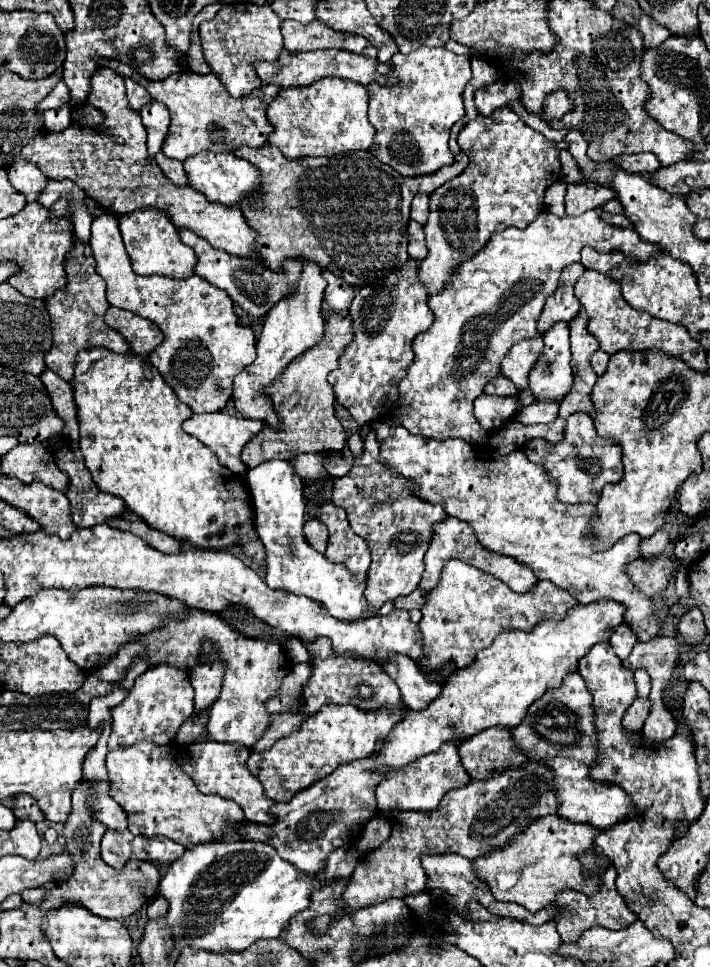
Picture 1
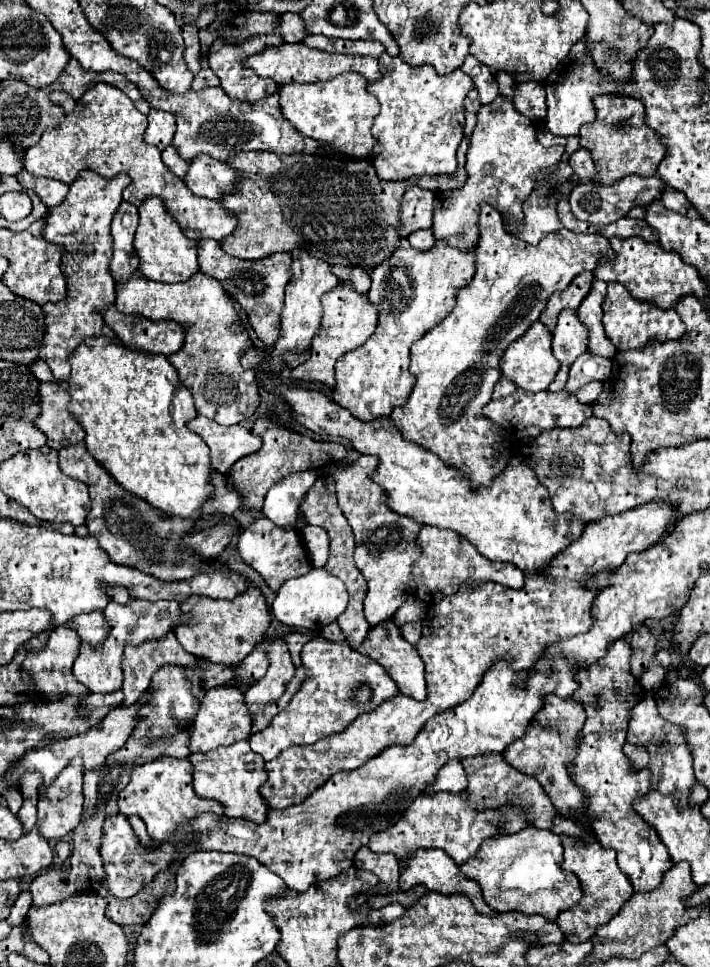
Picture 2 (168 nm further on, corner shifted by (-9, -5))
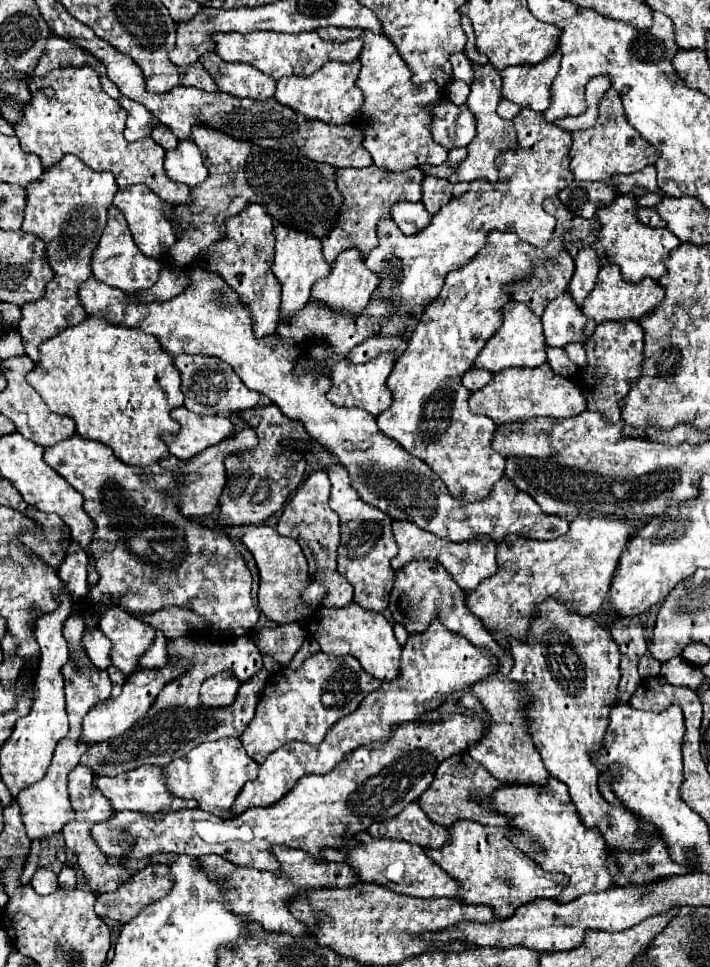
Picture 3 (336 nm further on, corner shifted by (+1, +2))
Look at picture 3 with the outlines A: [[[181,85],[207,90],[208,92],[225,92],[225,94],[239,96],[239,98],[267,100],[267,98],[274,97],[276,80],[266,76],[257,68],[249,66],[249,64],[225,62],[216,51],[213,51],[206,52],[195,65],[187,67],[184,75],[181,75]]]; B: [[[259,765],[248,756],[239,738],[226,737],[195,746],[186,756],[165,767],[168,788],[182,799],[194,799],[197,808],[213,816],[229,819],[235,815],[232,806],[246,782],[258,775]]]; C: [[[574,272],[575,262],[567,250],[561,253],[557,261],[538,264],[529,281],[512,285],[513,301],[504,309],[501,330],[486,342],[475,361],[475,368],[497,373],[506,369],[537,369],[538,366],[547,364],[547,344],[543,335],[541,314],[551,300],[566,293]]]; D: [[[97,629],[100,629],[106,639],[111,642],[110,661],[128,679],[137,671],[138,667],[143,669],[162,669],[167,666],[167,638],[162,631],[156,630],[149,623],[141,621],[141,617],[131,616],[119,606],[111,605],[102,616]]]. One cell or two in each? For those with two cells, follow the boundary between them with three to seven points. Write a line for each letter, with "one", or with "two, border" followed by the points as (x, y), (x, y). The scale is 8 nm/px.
A: two, border (198, 61), (213, 79), (218, 90)
B: one
C: two, border (513, 301), (522, 301), (533, 313), (540, 317)
D: two, border (158, 631), (153, 642), (138, 660), (141, 666)

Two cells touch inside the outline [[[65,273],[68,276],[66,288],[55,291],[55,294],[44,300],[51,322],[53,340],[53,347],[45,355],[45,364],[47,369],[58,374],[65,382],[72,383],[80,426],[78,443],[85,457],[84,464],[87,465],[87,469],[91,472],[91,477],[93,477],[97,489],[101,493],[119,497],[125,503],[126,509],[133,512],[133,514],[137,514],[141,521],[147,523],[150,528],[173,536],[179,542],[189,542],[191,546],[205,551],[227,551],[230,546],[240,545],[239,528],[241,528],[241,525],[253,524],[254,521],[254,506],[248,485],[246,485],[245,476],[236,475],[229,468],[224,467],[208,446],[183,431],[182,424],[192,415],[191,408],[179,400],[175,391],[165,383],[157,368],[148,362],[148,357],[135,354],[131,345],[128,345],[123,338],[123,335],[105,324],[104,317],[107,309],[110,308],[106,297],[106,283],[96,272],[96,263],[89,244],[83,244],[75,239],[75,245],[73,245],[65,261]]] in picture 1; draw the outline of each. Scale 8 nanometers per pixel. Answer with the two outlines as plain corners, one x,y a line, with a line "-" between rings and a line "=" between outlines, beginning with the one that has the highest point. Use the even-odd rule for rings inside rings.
75,239
65,261
65,273
68,276
66,288
55,291
44,300
51,322
53,347
45,355
47,369
58,374
65,382
74,383
76,357
79,352
90,348
103,347
115,354
133,354
131,345
105,324
105,314
110,308
106,297
106,283
96,272
96,263
89,244
=
90,348
79,352
76,357
76,367
74,372
74,400
77,407
77,418
80,426
80,437
78,440
81,452
85,457
87,469
91,472
91,477
101,493
112,494
117,496
125,503
126,509
137,514
141,521
147,523
150,528
173,536
179,542
189,542
191,546
205,551
227,551
230,546
240,545
239,528
241,525
253,524
254,506
252,496
246,485
245,476
236,475
229,468
219,463
216,454
208,446
197,438
183,431
182,424
192,415
192,410
183,404
175,394
175,391
165,383
162,376
155,366
148,362
148,357
133,354
115,354
106,348

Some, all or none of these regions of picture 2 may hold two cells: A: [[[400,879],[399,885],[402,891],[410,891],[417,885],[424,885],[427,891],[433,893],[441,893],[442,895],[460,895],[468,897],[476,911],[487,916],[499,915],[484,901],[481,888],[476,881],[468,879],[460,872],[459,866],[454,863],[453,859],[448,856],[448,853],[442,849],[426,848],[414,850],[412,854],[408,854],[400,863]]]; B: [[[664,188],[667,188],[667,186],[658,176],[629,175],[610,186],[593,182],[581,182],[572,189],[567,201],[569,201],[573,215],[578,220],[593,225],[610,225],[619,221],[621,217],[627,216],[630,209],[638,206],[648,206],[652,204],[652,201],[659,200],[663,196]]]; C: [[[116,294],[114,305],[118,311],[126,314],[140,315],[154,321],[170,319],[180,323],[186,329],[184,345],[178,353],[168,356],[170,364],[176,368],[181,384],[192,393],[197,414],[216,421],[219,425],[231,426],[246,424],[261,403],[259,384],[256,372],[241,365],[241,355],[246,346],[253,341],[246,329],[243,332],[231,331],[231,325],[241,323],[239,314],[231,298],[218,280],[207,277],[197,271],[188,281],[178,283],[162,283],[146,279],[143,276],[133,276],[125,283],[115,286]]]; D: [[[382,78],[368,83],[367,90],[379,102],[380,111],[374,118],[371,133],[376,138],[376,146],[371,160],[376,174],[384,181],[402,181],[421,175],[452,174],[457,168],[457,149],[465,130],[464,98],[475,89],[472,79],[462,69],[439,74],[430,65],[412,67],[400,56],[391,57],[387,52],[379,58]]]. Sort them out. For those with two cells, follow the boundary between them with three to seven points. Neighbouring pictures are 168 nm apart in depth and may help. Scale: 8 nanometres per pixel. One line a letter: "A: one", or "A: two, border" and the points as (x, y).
A: one
B: one
C: one
D: one

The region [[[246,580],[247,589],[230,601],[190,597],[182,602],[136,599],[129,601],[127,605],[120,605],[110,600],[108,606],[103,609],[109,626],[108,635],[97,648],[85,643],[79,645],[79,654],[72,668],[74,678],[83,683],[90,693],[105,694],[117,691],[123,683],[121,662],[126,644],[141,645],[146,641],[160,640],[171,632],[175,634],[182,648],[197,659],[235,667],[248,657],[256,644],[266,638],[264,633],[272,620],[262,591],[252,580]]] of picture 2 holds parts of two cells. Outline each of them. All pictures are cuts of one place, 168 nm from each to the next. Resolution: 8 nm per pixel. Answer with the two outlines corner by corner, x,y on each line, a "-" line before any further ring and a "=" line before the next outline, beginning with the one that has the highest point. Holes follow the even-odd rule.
246,580
247,589
234,600
212,601
190,597
189,600
179,602
183,620
174,624
173,633
185,651
195,655
197,659
235,667
248,657
256,644
266,638
264,633
271,625
271,611
259,587
252,580
=
143,599
131,600
127,605
120,605
110,600
103,609
107,618
109,630
103,644
97,648
89,644
79,645
79,654
73,665
74,678
83,683
90,693
105,694
121,689
123,672
121,669
122,655
126,644
141,645
146,641
163,639
167,633
173,632
174,624
183,620
179,602
174,600
146,601

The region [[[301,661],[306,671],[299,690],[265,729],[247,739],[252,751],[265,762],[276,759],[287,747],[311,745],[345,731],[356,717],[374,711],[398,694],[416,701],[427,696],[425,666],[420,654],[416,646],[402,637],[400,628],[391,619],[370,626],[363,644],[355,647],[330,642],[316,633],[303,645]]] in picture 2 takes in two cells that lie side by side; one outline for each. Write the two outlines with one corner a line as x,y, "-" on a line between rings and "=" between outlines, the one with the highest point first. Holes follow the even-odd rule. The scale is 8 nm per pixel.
387,619
379,625
370,626
366,639
363,644
355,646
356,651
373,659
376,663
382,665
382,668
400,690
401,695
412,697
416,701
422,701
427,696
425,666
420,658
416,646
411,645
402,637
400,628
393,620
=
320,633
303,645
301,661
306,671
299,690
265,729
247,739
252,751
265,762
276,759
287,747
311,745
345,731
356,717
374,711
384,701
400,694
382,665
356,651
355,647
330,642

